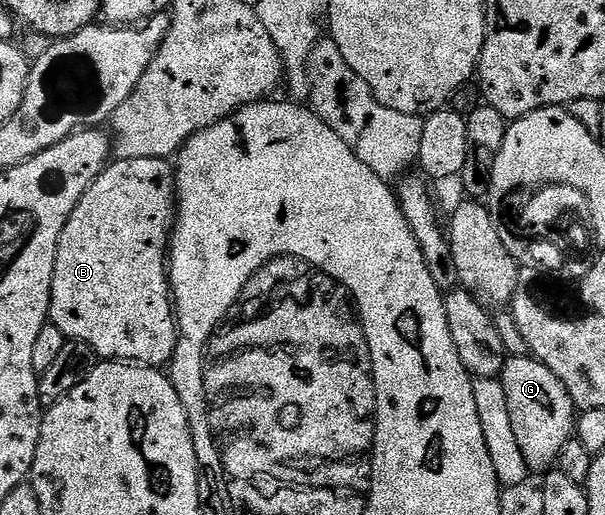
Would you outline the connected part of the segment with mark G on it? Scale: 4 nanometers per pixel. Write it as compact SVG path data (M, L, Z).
M532 356L510 357L501 369L499 380L503 384L503 392L507 392L507 412L511 412L511 429L519 442L519 452L523 452L523 460L527 460L530 471L548 471L556 463L563 444L567 444L575 434L575 407L567 388Z

